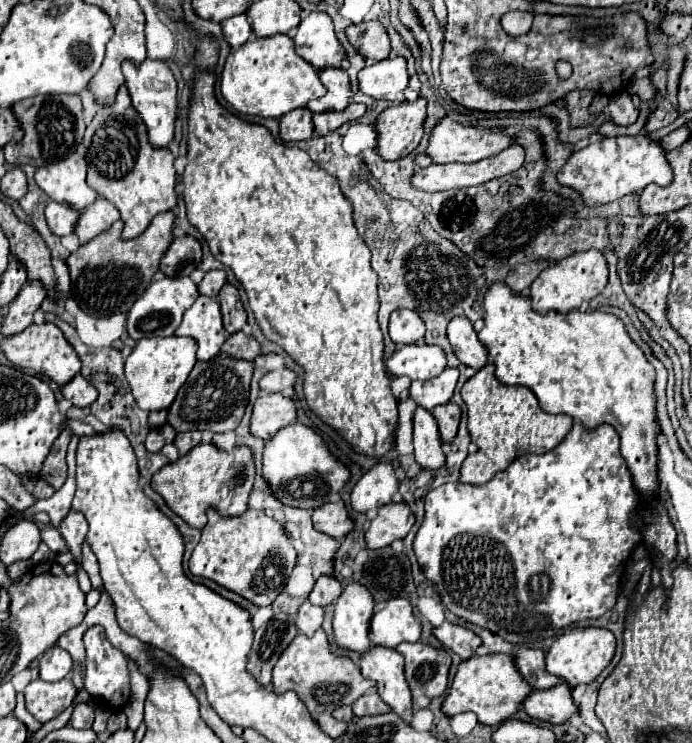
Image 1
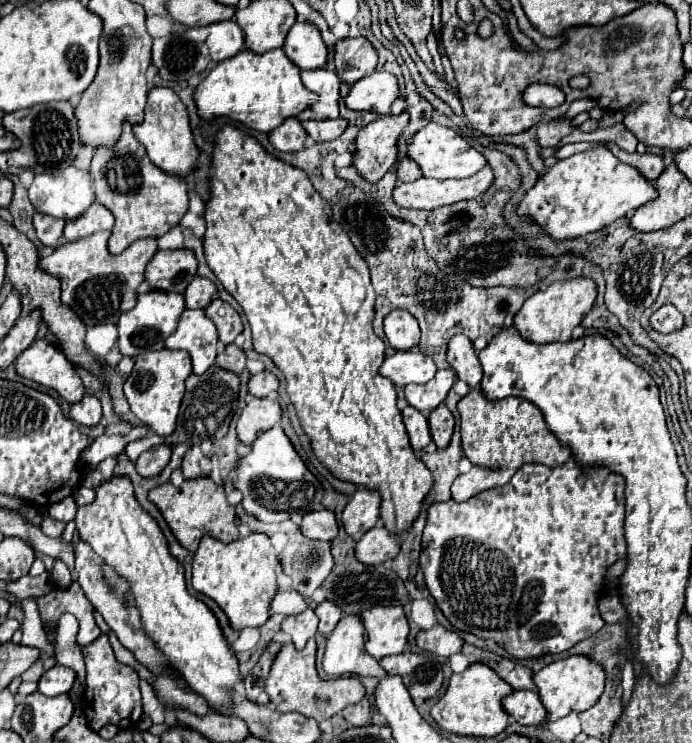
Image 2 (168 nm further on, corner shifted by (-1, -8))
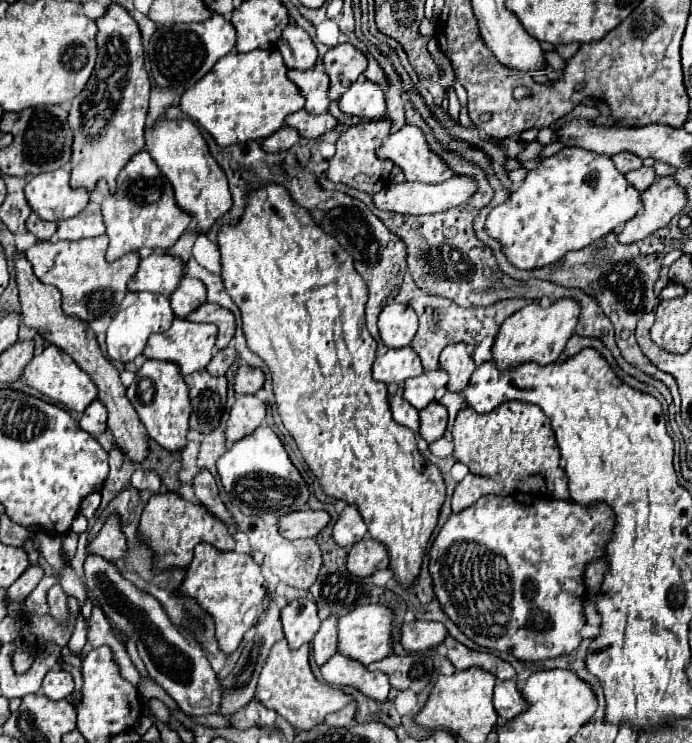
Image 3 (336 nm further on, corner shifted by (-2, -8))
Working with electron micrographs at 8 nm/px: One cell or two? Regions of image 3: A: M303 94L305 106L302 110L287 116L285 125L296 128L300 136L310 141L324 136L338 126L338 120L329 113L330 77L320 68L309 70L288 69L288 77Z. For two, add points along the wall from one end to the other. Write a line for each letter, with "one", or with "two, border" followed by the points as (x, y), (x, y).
A: two, border (302, 109), (315, 115), (328, 113)

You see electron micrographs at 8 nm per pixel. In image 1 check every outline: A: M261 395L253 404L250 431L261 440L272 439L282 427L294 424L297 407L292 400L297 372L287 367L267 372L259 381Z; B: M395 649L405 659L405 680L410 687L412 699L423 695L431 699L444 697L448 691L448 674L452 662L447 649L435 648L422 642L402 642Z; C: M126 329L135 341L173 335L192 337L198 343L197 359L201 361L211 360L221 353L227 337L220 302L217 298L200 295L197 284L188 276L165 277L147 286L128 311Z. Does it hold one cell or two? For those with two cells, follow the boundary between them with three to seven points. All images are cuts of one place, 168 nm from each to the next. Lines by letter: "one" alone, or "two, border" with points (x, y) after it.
A: two, border (261, 392), (279, 392), (291, 397)
B: one
C: two, border (201, 295), (183, 312), (181, 322), (175, 329), (175, 334)

